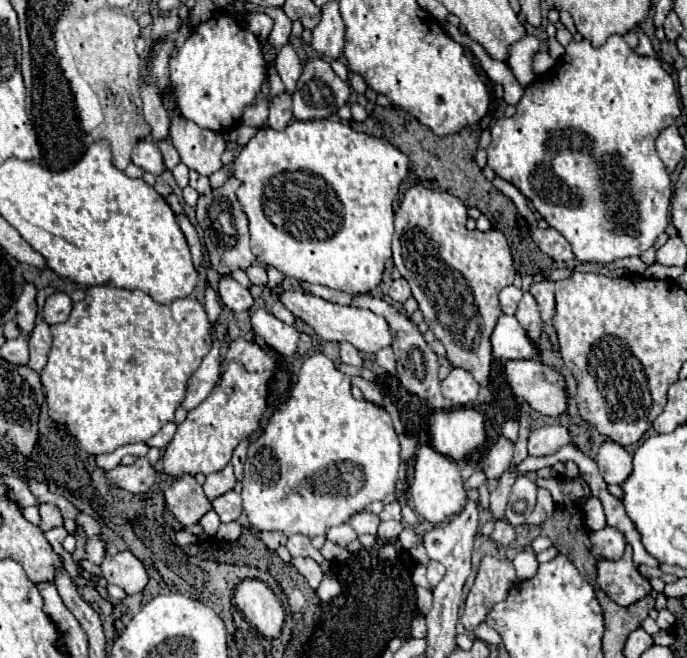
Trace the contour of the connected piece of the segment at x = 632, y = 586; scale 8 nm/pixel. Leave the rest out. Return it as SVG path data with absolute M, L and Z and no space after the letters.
M626 545L626 551L620 559L598 561L598 585L610 599L614 599L622 607L636 603L652 591L648 579L640 575L632 561L630 545Z

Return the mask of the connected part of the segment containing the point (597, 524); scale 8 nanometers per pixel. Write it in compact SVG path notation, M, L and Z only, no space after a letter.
M590 497L584 503L584 523L590 531L600 531L600 529L606 527L606 517L604 517L602 505L596 497Z

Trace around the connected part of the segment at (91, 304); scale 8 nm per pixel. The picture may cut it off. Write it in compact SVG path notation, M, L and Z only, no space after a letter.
M104 285L86 289L86 299L74 303L68 321L52 325L52 335L52 351L40 373L50 417L56 423L64 423L92 455L112 453L126 443L148 441L164 423L172 421L176 405L184 401L188 379L212 347L210 323L204 307L196 299L176 299L168 307L156 303L142 291Z

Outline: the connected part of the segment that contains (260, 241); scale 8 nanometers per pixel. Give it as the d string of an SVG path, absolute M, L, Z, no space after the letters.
M314 119L314 121L294 121L282 131L276 131L272 127L258 129L258 133L240 149L232 167L234 167L234 175L238 179L242 179L242 185L238 187L236 195L238 195L238 201L242 203L244 213L248 215L248 221L250 221L248 229L252 235L250 245L252 245L252 253L258 257L260 263L268 263L268 265L276 267L280 273L284 273L290 279L306 281L306 283L314 283L314 285L324 285L324 287L346 291L352 295L370 293L380 285L384 265L392 255L392 251L390 251L390 243L392 243L392 235L394 235L392 201L398 193L402 179L408 173L408 155L406 153L402 153L400 149L396 149L392 143L388 143L382 137L372 137L372 135L354 131L336 119Z

